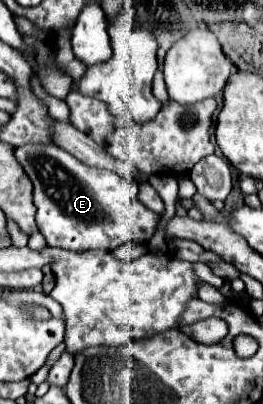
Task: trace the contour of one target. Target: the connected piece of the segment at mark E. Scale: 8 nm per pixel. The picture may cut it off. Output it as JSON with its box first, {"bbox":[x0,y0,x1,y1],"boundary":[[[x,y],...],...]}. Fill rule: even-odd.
{"bbox":[16,145,160,251],"boundary":[[[22,145],[16,149],[16,157],[34,185],[34,205],[38,209],[36,223],[40,233],[46,237],[48,245],[62,247],[68,251],[112,251],[126,243],[148,243],[152,239],[160,215],[148,209],[144,203],[140,203],[138,187],[134,181],[124,179],[112,171],[88,167],[56,145]]]}

